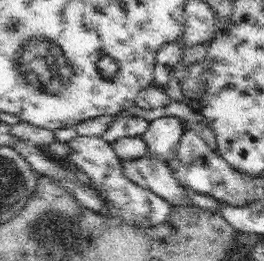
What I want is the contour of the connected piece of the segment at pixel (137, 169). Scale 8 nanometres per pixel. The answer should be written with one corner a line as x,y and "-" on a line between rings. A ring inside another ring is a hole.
147,153
141,158
121,160
124,175
137,186
147,188
175,205
193,205
186,198
186,188
179,186
167,161

